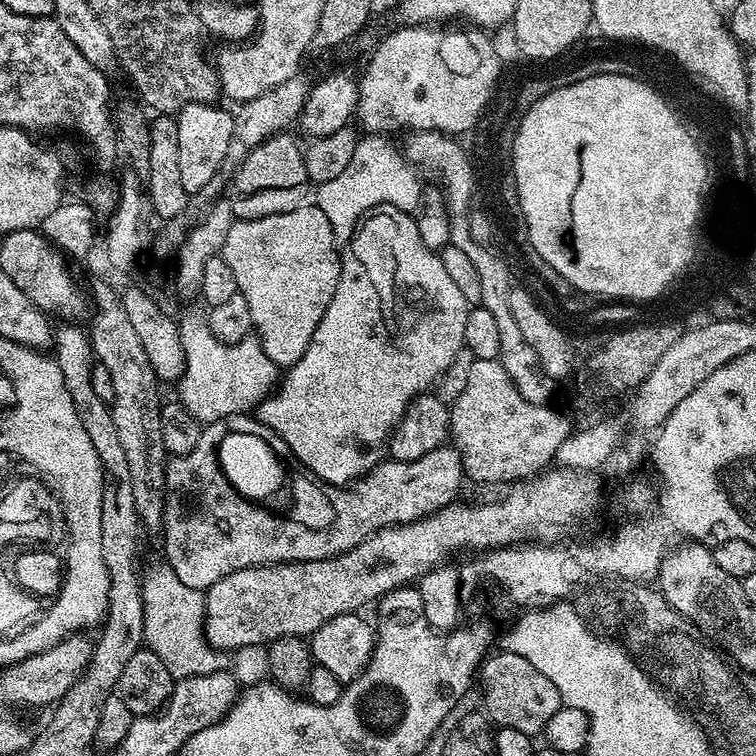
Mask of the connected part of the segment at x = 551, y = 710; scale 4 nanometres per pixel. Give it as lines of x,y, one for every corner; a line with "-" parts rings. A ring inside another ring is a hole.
496,650
481,663
478,669
478,684
484,691
484,700
488,703
486,712
497,725
529,734
543,733
544,728
562,707
560,691
542,670
530,666
522,654
507,650
-
492,656
492,657
491,657

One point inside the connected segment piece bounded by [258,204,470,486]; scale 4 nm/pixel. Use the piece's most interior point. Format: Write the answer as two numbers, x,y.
397,321

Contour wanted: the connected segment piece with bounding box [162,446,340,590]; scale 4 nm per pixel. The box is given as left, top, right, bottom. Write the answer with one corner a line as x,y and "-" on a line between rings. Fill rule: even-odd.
197,446
185,456
172,456
164,470
164,556
168,567
193,590
206,590
218,578
236,568
253,564
291,564
293,560
327,560
340,552
340,544
324,544
324,535
304,532
296,524
284,524
284,514
267,512
259,503
249,500
227,480
220,468
217,453

